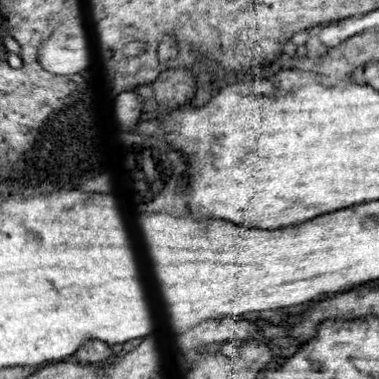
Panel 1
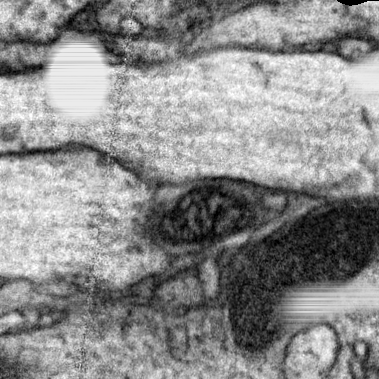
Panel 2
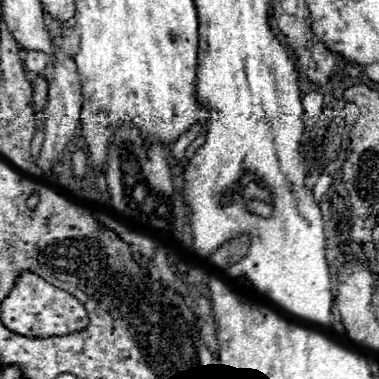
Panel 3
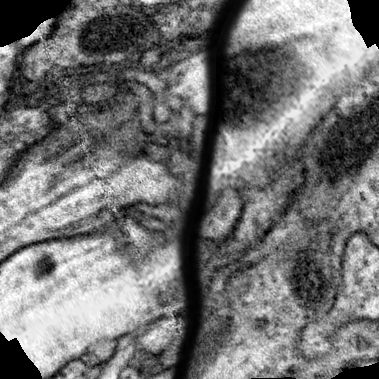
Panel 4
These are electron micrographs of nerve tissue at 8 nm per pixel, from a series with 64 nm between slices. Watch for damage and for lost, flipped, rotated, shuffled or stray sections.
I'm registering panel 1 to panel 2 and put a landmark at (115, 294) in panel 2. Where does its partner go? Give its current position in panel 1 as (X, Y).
(232, 81)

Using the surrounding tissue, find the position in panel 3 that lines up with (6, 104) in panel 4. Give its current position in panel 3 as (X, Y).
(341, 56)

